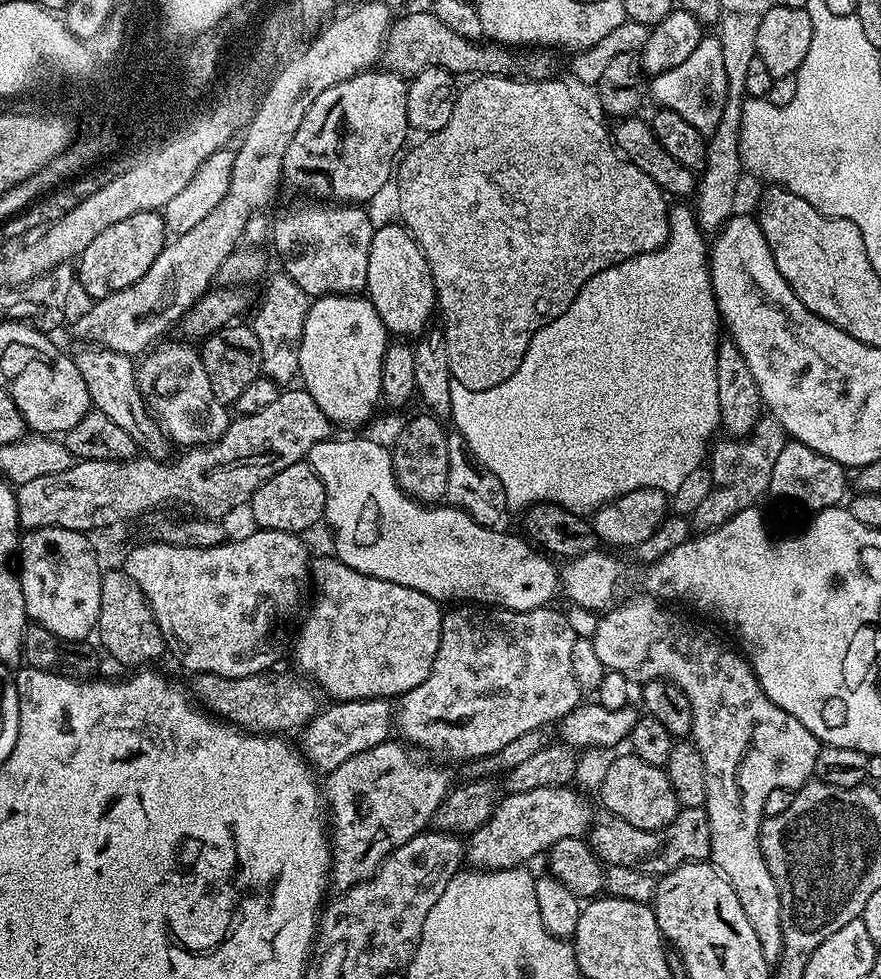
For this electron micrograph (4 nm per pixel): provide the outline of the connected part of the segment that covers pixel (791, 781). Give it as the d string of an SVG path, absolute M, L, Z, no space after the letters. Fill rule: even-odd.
M643 595L629 604L617 603L601 615L605 616L597 622L596 633L590 636L594 651L607 671L622 674L628 681L640 686L648 680L669 680L684 691L686 698L690 698L690 710L694 710L690 739L702 754L708 775L704 808L710 822L710 860L716 871L730 882L734 894L738 894L738 902L742 902L742 911L758 937L762 954L769 962L776 962L782 955L784 903L780 901L778 886L760 849L760 827L765 818L766 797L773 790L807 784L813 779L822 745L813 732L798 722L798 718L786 714L786 710L774 706L774 702L766 698L752 667L739 651L731 652L714 633L683 620L659 599Z

